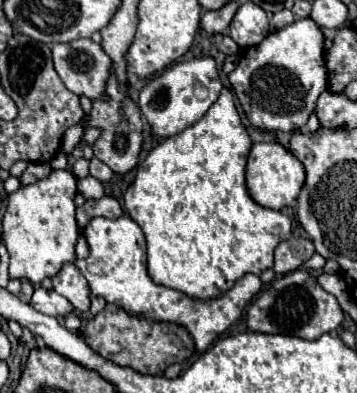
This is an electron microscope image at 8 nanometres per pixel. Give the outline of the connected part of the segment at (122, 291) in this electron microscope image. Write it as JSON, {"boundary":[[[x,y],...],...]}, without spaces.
{"boundary":[[[121,215],[119,219],[93,217],[83,229],[85,239],[89,243],[89,257],[77,259],[75,267],[83,273],[89,283],[89,289],[95,297],[103,297],[107,303],[113,303],[125,309],[129,315],[145,317],[153,321],[169,321],[185,327],[191,339],[195,341],[195,349],[205,353],[209,345],[233,323],[241,317],[245,305],[259,293],[261,279],[257,275],[241,277],[233,289],[229,289],[223,297],[197,301],[189,299],[185,293],[153,283],[147,273],[147,241],[141,227],[129,217]]]}

